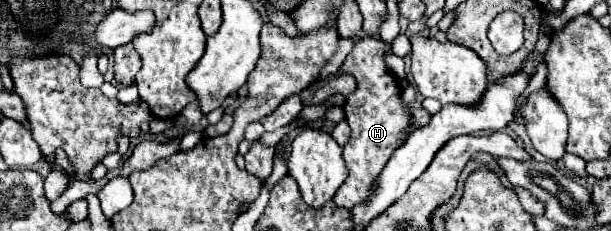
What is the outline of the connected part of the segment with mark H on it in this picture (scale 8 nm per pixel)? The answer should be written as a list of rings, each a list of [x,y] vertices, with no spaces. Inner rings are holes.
[[[363,36],[355,42],[351,54],[347,54],[341,70],[355,76],[357,90],[347,96],[345,120],[351,126],[351,140],[343,146],[343,160],[347,164],[349,176],[335,194],[333,202],[345,208],[351,208],[357,204],[357,200],[365,200],[371,192],[375,176],[383,170],[383,164],[387,162],[387,156],[403,142],[401,132],[409,126],[413,120],[417,126],[427,124],[431,114],[427,114],[419,102],[413,102],[411,106],[405,106],[401,102],[401,90],[399,82],[387,72],[387,66],[383,62],[383,54],[389,50],[389,46],[381,38]],[[413,116],[413,118],[411,118]]]

